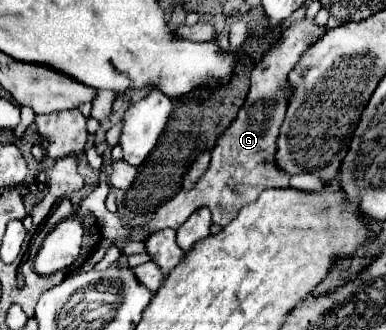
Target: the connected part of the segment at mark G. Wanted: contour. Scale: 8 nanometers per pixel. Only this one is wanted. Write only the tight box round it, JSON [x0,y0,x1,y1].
[146,20,324,234]

